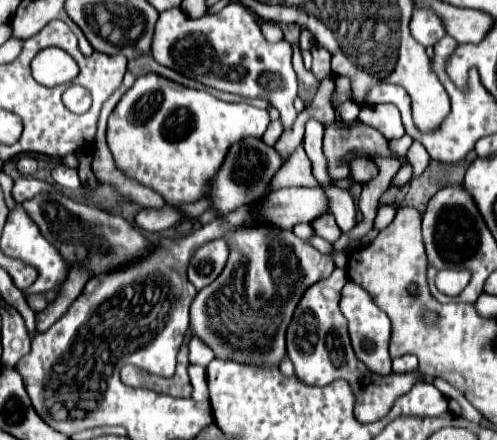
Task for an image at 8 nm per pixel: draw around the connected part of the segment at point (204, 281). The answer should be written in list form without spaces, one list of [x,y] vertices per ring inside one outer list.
[[[222,238],[198,246],[188,262],[188,280],[196,286],[196,290],[202,290],[204,286],[212,284],[218,278],[226,260],[228,246]]]

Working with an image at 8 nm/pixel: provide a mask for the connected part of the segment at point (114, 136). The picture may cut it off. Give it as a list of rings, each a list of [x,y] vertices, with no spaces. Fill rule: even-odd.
[[[146,74],[134,82],[134,86],[122,96],[118,106],[114,108],[108,120],[108,146],[120,170],[162,194],[168,204],[182,204],[194,202],[204,196],[206,182],[222,164],[226,150],[232,142],[238,142],[244,136],[260,138],[266,132],[268,122],[268,110],[260,110],[244,102],[230,104],[214,98],[204,90],[192,90],[158,74]]]

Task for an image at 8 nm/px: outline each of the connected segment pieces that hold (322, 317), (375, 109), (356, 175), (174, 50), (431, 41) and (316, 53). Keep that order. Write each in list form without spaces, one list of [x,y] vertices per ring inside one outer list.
[[[336,268],[328,278],[320,280],[318,284],[312,284],[304,292],[286,332],[286,348],[294,364],[294,372],[304,384],[328,386],[332,380],[338,378],[348,380],[358,396],[358,406],[356,406],[358,420],[374,422],[380,420],[394,404],[392,400],[396,400],[400,394],[406,394],[412,388],[412,384],[418,382],[420,376],[412,376],[412,374],[378,376],[368,372],[368,368],[356,358],[348,336],[348,322],[338,306],[340,290],[346,284],[346,280],[348,280],[346,270]]]
[[[391,104],[360,106],[358,119],[371,126],[388,138],[404,136],[404,126],[400,120],[400,112]]]
[[[356,158],[352,162],[352,178],[360,184],[366,184],[370,182],[372,178],[378,176],[378,168],[374,168],[376,164],[370,162],[370,160],[364,160],[364,158]]]
[[[228,4],[222,12],[196,20],[180,8],[164,10],[156,24],[152,56],[158,64],[198,80],[204,86],[246,98],[266,98],[270,106],[280,110],[284,128],[290,128],[296,118],[292,102],[298,96],[298,84],[292,68],[292,48],[286,40],[268,42],[260,32],[258,18],[242,4]]]
[[[424,6],[414,8],[410,30],[414,40],[418,40],[422,46],[434,46],[446,34],[440,16],[436,16],[436,12]]]
[[[320,44],[312,46],[312,56],[314,56],[314,64],[312,64],[312,72],[318,80],[324,80],[330,76],[330,52],[326,52]]]

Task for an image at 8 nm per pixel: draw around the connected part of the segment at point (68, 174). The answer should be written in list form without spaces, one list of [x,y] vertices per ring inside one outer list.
[[[58,164],[54,170],[52,170],[52,180],[62,186],[62,188],[68,188],[68,190],[78,190],[78,172],[72,170],[72,168],[66,168],[64,164]]]

